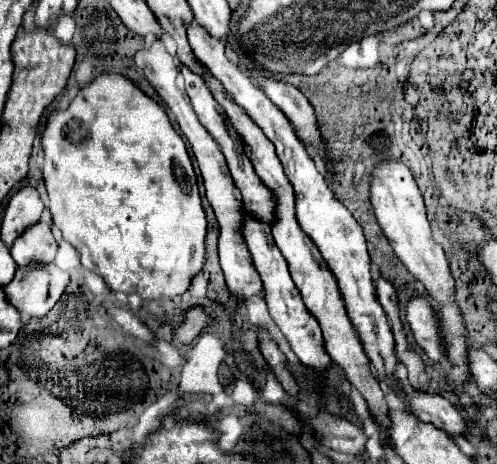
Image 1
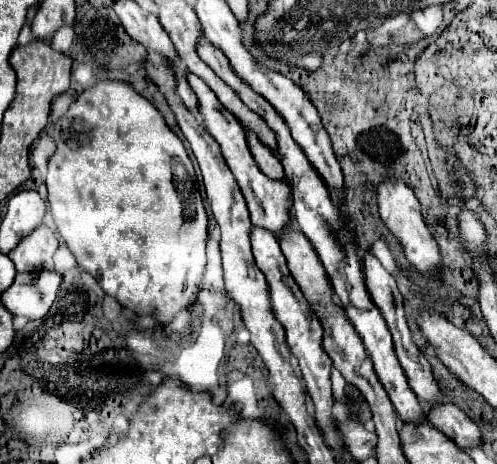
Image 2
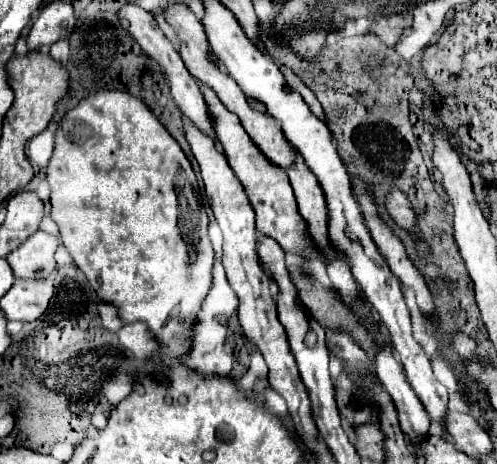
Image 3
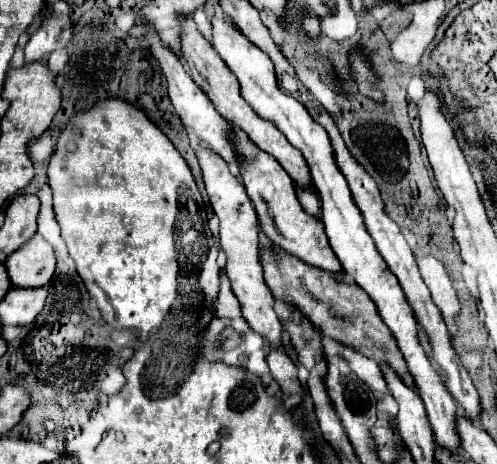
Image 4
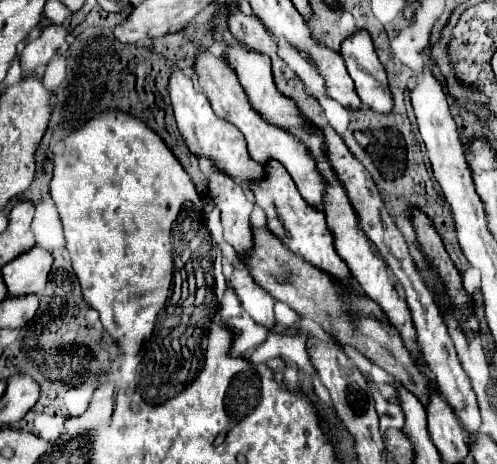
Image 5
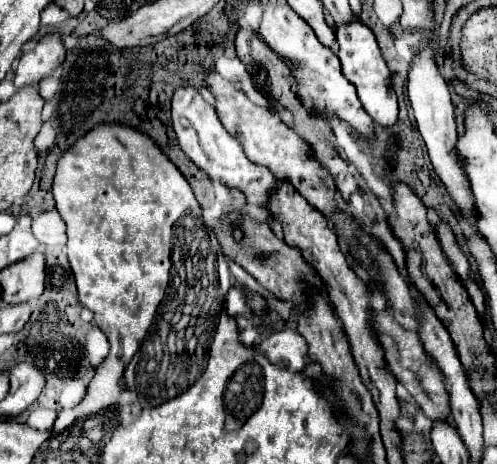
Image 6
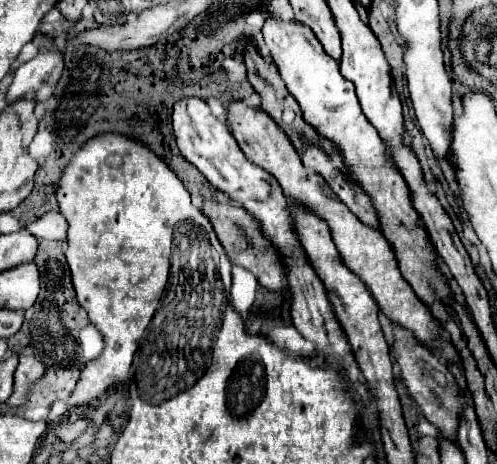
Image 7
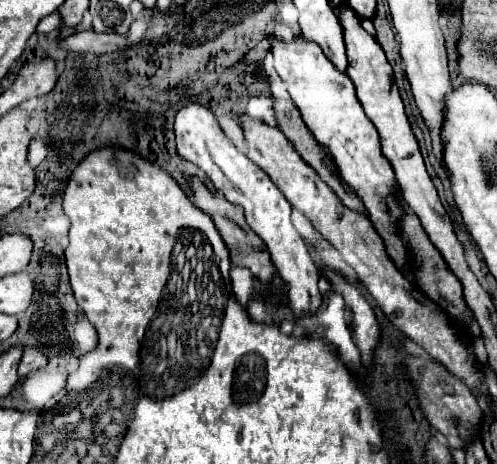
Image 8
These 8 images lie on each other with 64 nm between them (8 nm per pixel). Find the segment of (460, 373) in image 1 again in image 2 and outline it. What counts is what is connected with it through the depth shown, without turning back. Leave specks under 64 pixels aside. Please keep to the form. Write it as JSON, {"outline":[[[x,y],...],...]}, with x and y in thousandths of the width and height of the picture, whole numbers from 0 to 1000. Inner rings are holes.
{"outline":[[[769,388],[761,401],[761,444],[765,444],[765,466],[777,478],[777,487],[785,491],[785,500],[805,517],[805,526],[813,530],[813,547],[817,556],[845,582],[857,591],[873,591],[885,573],[885,539],[877,517],[865,509],[865,496],[845,461],[845,440],[841,427],[833,422],[829,405],[821,397],[813,397],[809,388]]]}

